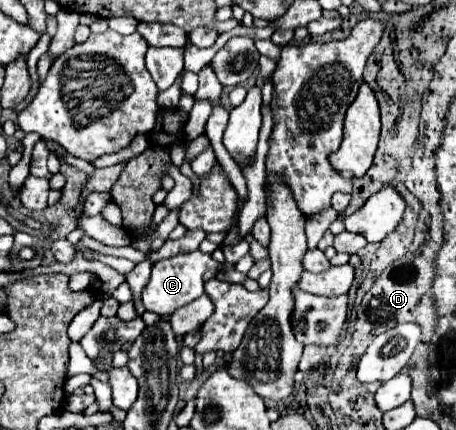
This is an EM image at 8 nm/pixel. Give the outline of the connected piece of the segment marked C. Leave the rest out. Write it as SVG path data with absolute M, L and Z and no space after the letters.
M199 250L159 260L157 264L153 264L151 280L143 290L141 300L143 300L145 310L155 312L159 316L171 316L181 306L187 306L189 302L203 296L203 274L207 270L219 270L219 268L221 268L221 264L217 260L213 260L211 254L203 254Z

